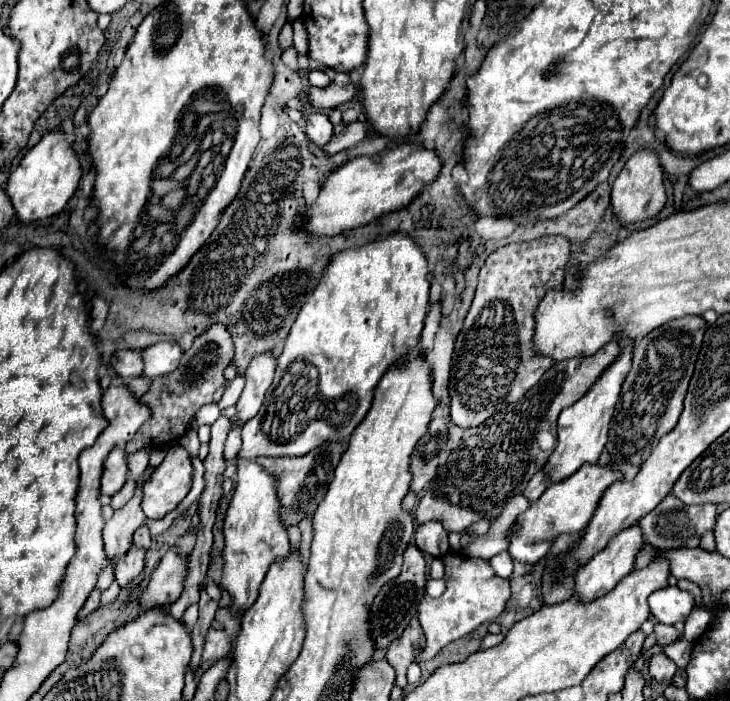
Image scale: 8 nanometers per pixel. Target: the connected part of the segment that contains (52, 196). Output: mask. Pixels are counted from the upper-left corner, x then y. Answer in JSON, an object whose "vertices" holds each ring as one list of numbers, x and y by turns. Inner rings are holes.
{"vertices":[[53,128,43,134,39,144,35,144,19,162,15,172,7,180,7,194,13,202,17,218,21,222,33,222,59,214,69,198,75,194,81,180,81,160,67,134,61,128]]}

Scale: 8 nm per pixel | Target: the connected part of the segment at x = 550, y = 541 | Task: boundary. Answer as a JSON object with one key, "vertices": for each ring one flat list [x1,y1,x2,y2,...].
{"vertices":[[583,464,573,476,569,476,569,480,561,480,561,484,549,484,541,498,537,502,531,502,529,508,517,518,515,528,509,530,509,556,529,566,541,562,553,548,557,536,561,536,563,532,581,532,589,524,605,490,621,478,623,476,619,472,613,472,607,466]]}

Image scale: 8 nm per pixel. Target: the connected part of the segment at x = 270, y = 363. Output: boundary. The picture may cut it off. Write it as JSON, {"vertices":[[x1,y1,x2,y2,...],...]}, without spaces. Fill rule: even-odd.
{"vertices":[[263,352,261,356,255,356,249,364,249,368,245,370,245,390,237,402,237,416,231,418,231,424,241,422,245,424,247,420,251,420,265,398,265,392,271,386,273,374,277,368,277,356,273,352]]}

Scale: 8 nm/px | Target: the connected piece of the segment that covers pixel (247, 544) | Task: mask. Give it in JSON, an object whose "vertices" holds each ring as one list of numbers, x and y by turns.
{"vertices":[[237,458,237,482,225,518,225,572,223,588,231,594,233,608,249,608,257,600,259,586,273,560,289,552,287,528,281,520,277,476,265,472,255,460]]}

